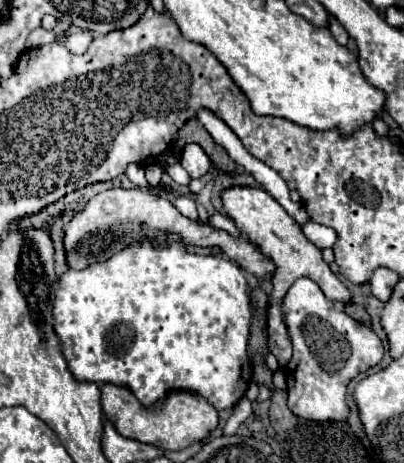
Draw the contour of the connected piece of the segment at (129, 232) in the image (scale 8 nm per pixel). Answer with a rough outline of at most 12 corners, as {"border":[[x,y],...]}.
{"border":[[108,189],[64,229],[84,269],[166,233],[220,247],[256,279],[274,263],[248,237],[184,217],[144,189]]}

